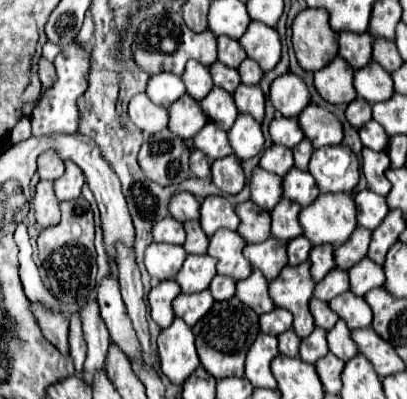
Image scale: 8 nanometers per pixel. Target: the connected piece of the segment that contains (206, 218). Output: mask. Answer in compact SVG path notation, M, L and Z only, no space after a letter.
M212 195L212 197L206 197L204 203L202 203L200 223L202 223L204 233L208 237L212 237L222 227L236 231L238 225L240 225L240 217L236 215L234 205L228 199Z

